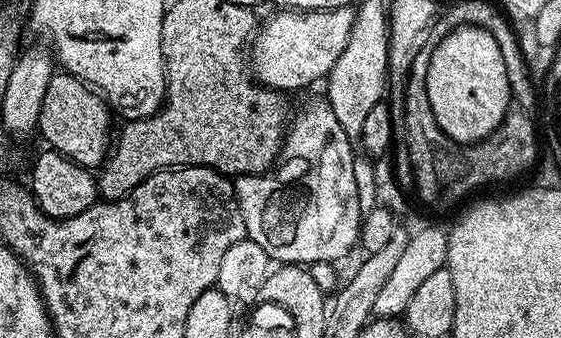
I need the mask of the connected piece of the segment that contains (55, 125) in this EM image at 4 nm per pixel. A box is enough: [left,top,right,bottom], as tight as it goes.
[37,73,112,169]

